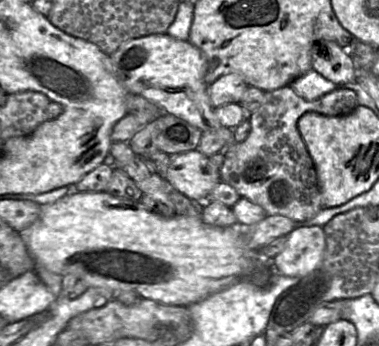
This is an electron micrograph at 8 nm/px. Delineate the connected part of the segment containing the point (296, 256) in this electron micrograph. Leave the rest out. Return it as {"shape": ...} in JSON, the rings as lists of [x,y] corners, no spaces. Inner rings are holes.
{"shape":[[[298,225],[287,235],[284,249],[272,260],[280,274],[301,279],[320,264],[325,246],[322,227]]]}

